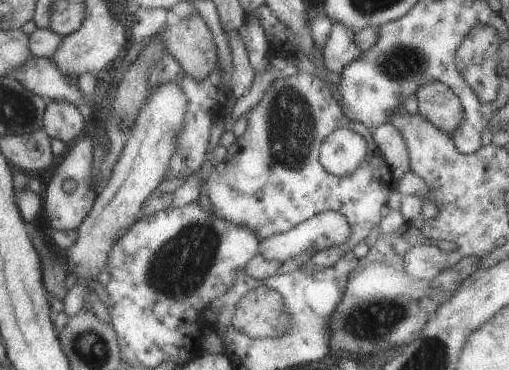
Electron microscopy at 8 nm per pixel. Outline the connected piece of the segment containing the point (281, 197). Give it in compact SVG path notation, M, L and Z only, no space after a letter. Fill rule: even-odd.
M301 72L275 78L266 88L261 100L245 113L246 128L243 134L235 137L226 148L222 161L215 162L210 169L204 171L199 189L199 195L207 196L207 200L211 203L213 215L233 225L248 228L259 241L268 236L287 232L314 214L323 211L339 212L350 226L349 238L341 247L331 246L315 252L302 266L302 271L307 274L315 269L323 270L333 266L343 253L352 252L354 246L360 243L371 228L380 221L383 205L386 204L392 188L395 188L389 165L373 142L372 132L364 124L348 121L340 105L331 97L327 85L327 82L319 77ZM341 128L356 132L366 140L364 160L347 177L329 174L323 170L318 161L318 148L323 139L335 129Z

